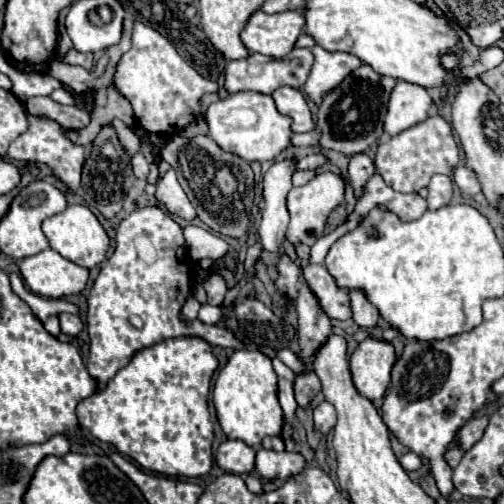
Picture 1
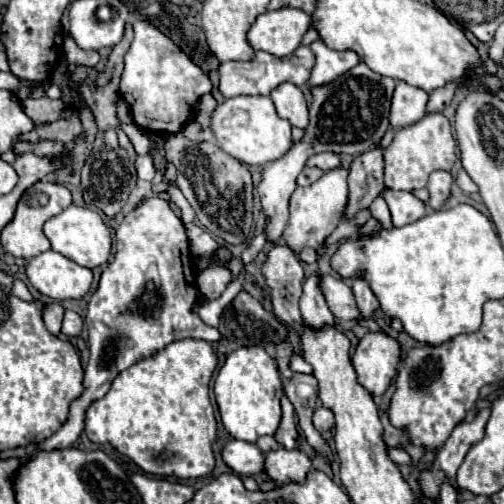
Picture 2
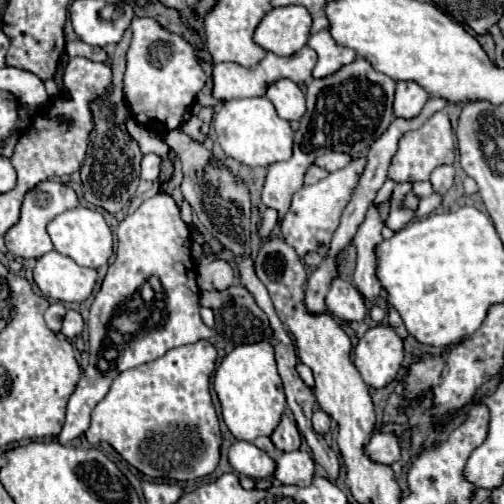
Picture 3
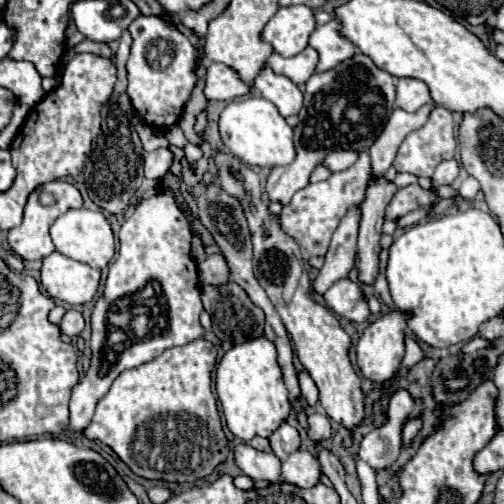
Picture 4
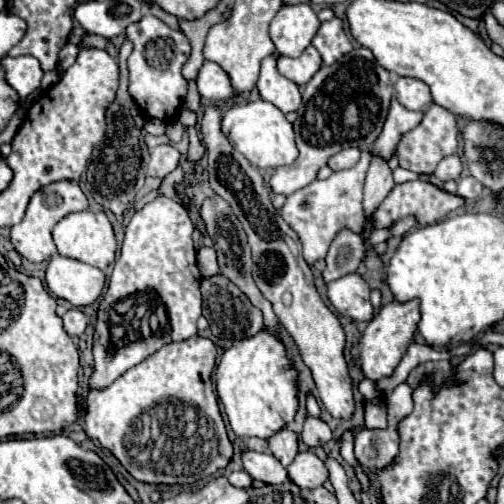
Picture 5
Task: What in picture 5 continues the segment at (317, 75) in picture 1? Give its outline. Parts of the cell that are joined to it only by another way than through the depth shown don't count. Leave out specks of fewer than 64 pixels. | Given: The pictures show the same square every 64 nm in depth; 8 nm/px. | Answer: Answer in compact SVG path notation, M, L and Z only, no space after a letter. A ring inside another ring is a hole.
M332 18L328 22L322 22L318 34L312 40L312 46L322 54L324 64L334 64L340 60L340 56L348 54L352 50L352 42L346 34L346 24L340 18Z

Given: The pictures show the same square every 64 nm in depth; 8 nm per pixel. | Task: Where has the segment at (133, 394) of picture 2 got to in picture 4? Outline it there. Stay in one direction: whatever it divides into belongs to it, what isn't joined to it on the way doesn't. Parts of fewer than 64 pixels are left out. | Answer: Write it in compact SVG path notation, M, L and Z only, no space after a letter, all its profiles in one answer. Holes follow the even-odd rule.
M200 338L184 346L164 350L156 360L140 364L132 370L124 370L112 384L106 396L96 404L96 412L84 436L110 446L118 458L136 474L146 480L164 482L194 482L210 476L218 464L222 464L230 452L228 440L222 430L222 422L212 394L212 370L216 366L216 348L212 342Z

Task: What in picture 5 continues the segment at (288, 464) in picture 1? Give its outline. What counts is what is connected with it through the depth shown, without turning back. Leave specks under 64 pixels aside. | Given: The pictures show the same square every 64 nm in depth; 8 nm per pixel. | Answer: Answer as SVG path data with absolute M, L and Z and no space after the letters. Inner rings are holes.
M310 450L298 452L286 470L290 480L300 488L318 488L328 480L328 468L324 468L324 462Z

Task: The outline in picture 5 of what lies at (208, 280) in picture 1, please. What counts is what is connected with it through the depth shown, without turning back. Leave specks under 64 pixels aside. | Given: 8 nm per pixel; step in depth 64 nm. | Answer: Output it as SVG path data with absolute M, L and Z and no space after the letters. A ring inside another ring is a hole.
M202 246L196 250L196 262L202 272L202 276L214 276L218 274L218 262L216 262L216 252L210 246Z

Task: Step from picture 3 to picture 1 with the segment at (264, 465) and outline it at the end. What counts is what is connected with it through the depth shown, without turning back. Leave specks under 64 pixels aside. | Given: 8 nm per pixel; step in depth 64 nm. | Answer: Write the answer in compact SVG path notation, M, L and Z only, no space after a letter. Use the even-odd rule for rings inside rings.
M226 440L216 452L216 462L226 472L250 474L252 464L256 464L256 450L242 440Z

